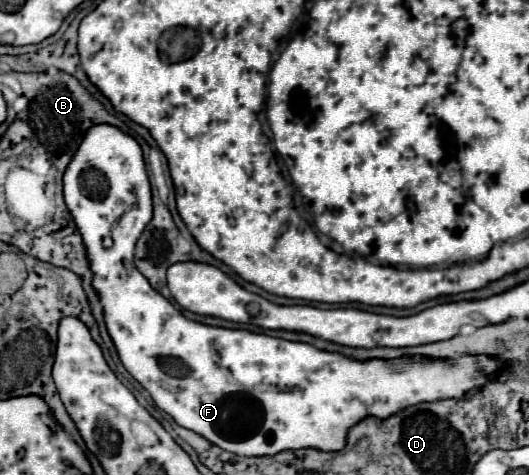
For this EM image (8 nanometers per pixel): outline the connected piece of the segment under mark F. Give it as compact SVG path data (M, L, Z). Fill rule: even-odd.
M99 123L85 133L81 147L63 175L63 195L87 247L95 273L93 287L101 297L105 325L123 367L177 425L195 431L225 451L249 457L277 455L305 447L341 451L341 447L345 447L345 431L365 419L365 415L385 419L385 415L393 415L393 411L401 411L401 407L411 407L413 403L457 399L457 395L465 395L465 391L473 391L473 387L481 387L481 383L489 379L489 375L481 375L481 371L497 371L497 363L493 363L489 355L461 355L461 359L453 359L453 363L437 363L437 359L393 359L393 363L367 359L361 363L341 353L321 351L311 343L287 341L247 329L203 325L183 317L159 291L153 291L133 263L135 243L151 221L151 185L139 143L115 125Z

